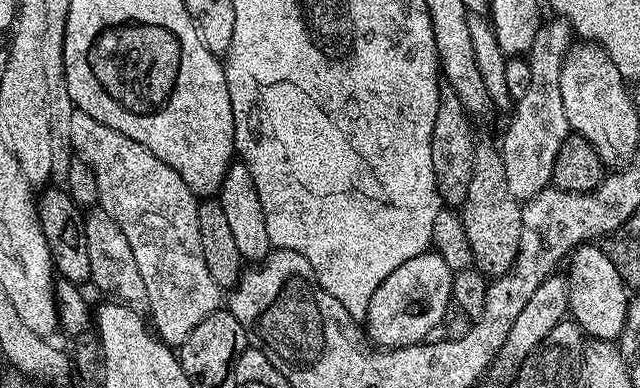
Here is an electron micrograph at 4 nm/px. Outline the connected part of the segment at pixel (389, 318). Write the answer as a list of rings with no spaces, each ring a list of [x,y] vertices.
[[[433,252],[404,260],[404,264],[376,288],[364,319],[365,337],[378,348],[417,346],[427,341],[433,335],[430,333],[443,325],[446,310],[452,305],[450,293],[454,276],[455,271],[450,269],[444,256]]]

